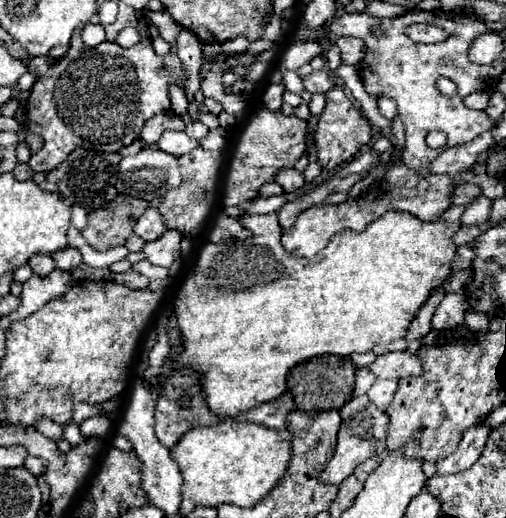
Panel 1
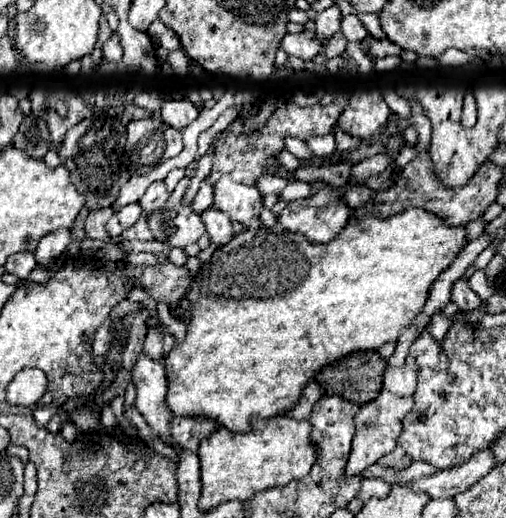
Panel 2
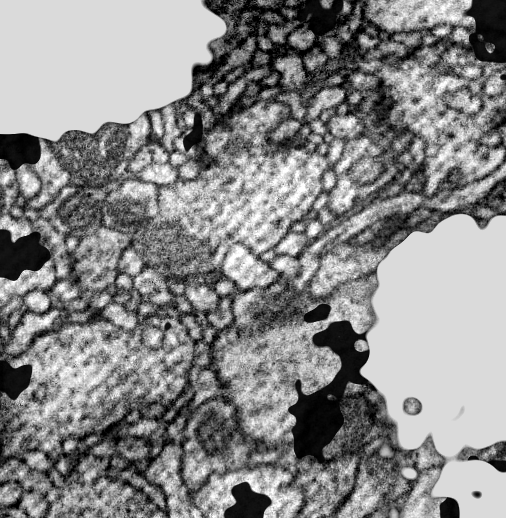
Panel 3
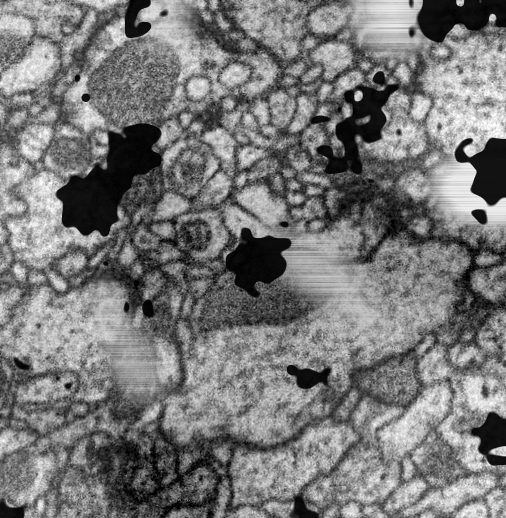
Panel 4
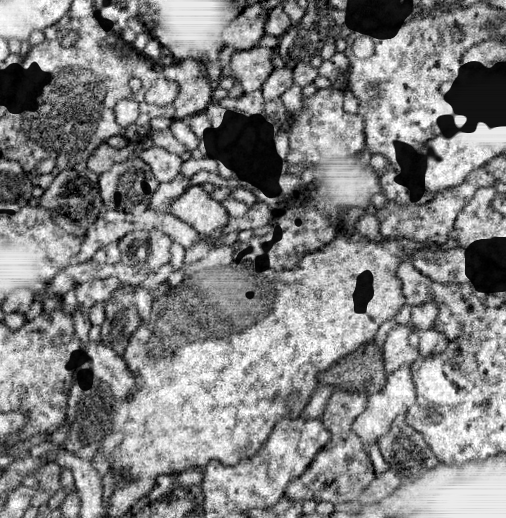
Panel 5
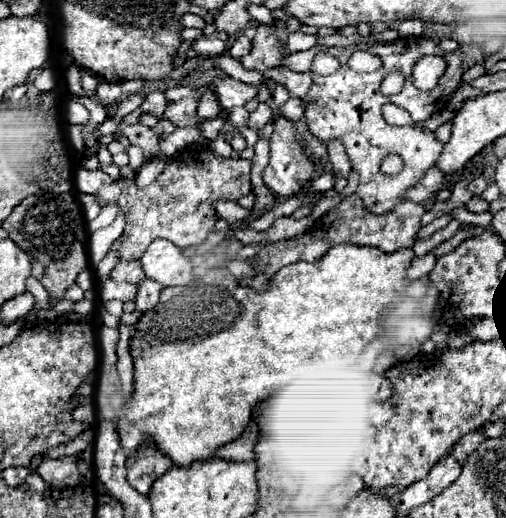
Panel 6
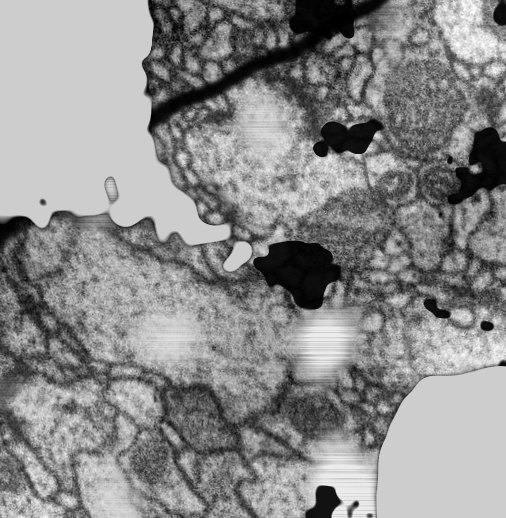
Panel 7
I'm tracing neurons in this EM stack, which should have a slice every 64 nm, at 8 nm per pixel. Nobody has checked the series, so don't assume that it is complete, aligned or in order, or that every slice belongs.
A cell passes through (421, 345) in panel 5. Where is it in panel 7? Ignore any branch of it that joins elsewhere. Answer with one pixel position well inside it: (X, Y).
(144, 404)

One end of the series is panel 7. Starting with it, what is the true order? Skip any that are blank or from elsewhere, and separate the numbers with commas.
7, 3, 1, 6, 2, 4, 5

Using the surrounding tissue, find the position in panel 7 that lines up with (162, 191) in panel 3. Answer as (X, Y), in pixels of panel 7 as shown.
(354, 167)

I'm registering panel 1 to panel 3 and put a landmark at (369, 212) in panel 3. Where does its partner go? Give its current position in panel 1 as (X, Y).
(352, 175)

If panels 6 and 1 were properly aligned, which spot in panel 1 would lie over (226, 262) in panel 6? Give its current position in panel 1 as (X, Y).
(272, 222)

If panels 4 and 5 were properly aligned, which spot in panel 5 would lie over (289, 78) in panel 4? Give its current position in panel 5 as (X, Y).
(219, 89)

